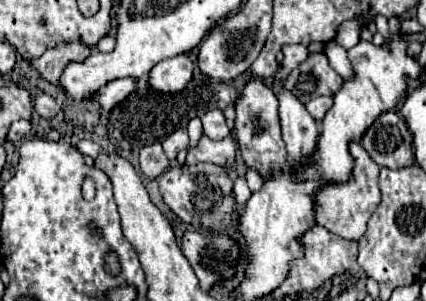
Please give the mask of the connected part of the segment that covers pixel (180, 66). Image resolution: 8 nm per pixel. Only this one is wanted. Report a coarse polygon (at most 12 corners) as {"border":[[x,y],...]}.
{"border":[[187,55],[159,61],[149,85],[159,93],[181,93],[193,77]]}

